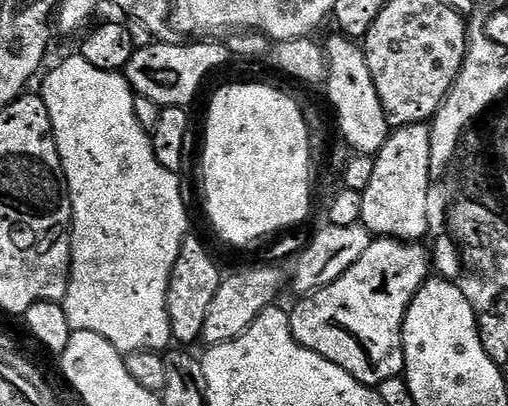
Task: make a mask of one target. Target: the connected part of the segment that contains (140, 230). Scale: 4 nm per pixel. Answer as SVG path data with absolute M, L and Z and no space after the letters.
M73 54L62 62L58 68L44 73L45 81L39 88L39 95L47 106L47 114L51 114L53 140L57 143L61 165L65 171L65 181L69 187L69 197L73 207L73 245L71 246L71 262L69 263L69 285L64 298L65 311L69 313L69 324L75 332L99 334L99 338L107 338L115 350L123 354L130 352L161 352L171 344L169 334L169 315L167 314L167 286L171 278L171 270L175 266L175 258L179 258L179 250L186 236L190 235L189 212L185 209L185 196L181 193L181 179L178 173L159 166L159 158L155 158L155 150L150 133L139 126L139 118L135 118L134 90L128 80L120 72L98 70L91 66L79 54Z

